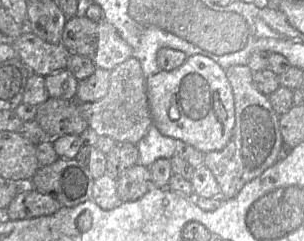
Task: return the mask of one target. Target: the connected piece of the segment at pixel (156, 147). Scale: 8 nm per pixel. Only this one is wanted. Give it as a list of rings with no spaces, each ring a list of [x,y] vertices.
[[[152,125],[147,134],[136,144],[139,151],[138,164],[149,167],[157,159],[170,159],[175,155],[176,139],[162,135]]]

